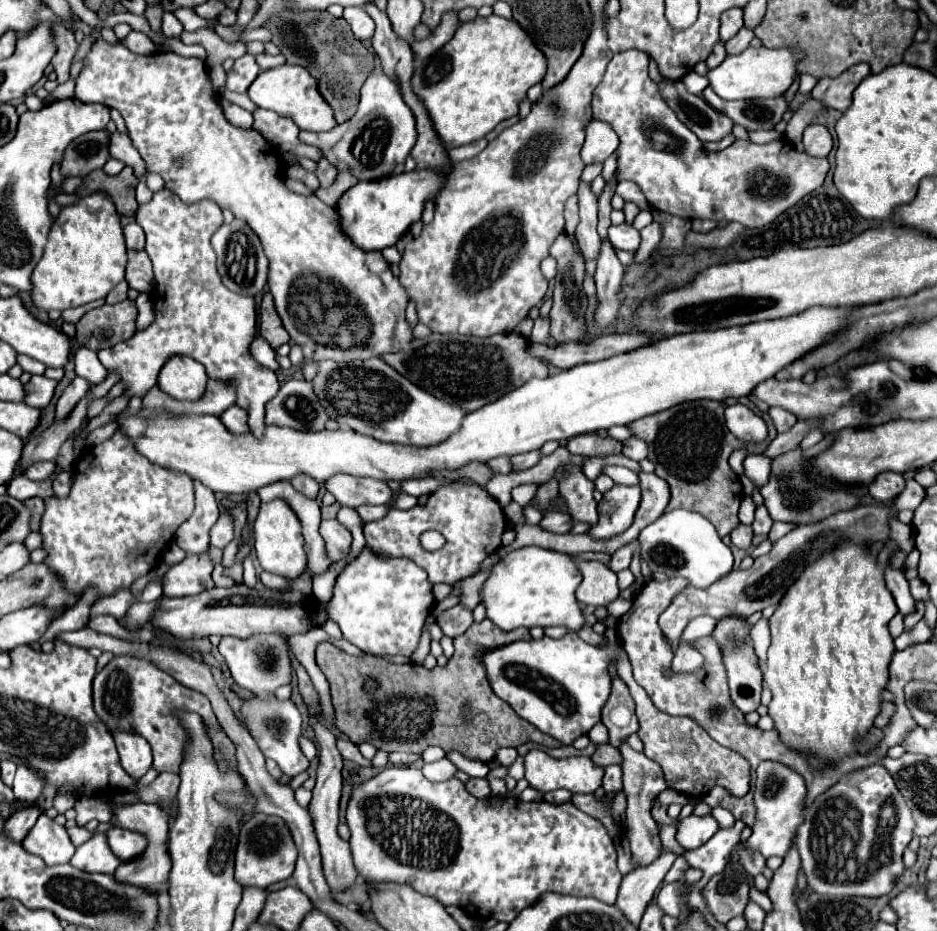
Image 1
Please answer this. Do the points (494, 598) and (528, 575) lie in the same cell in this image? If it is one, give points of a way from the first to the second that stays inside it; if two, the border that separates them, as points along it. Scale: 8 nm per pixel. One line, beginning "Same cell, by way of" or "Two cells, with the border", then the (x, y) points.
Same cell, by way of (513, 583)

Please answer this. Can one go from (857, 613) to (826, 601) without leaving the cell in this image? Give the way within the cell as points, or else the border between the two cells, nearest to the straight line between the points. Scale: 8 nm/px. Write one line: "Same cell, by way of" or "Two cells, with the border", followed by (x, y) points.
Same cell, by way of (840, 611)

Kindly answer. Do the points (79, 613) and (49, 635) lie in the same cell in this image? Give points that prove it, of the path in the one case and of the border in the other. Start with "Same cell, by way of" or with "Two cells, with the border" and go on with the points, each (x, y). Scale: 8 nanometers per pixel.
Same cell, by way of (64, 623)

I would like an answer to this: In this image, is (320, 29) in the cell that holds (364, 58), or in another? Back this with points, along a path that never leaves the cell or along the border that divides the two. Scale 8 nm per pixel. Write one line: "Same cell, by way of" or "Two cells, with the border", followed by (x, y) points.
Same cell, by way of (348, 61)

